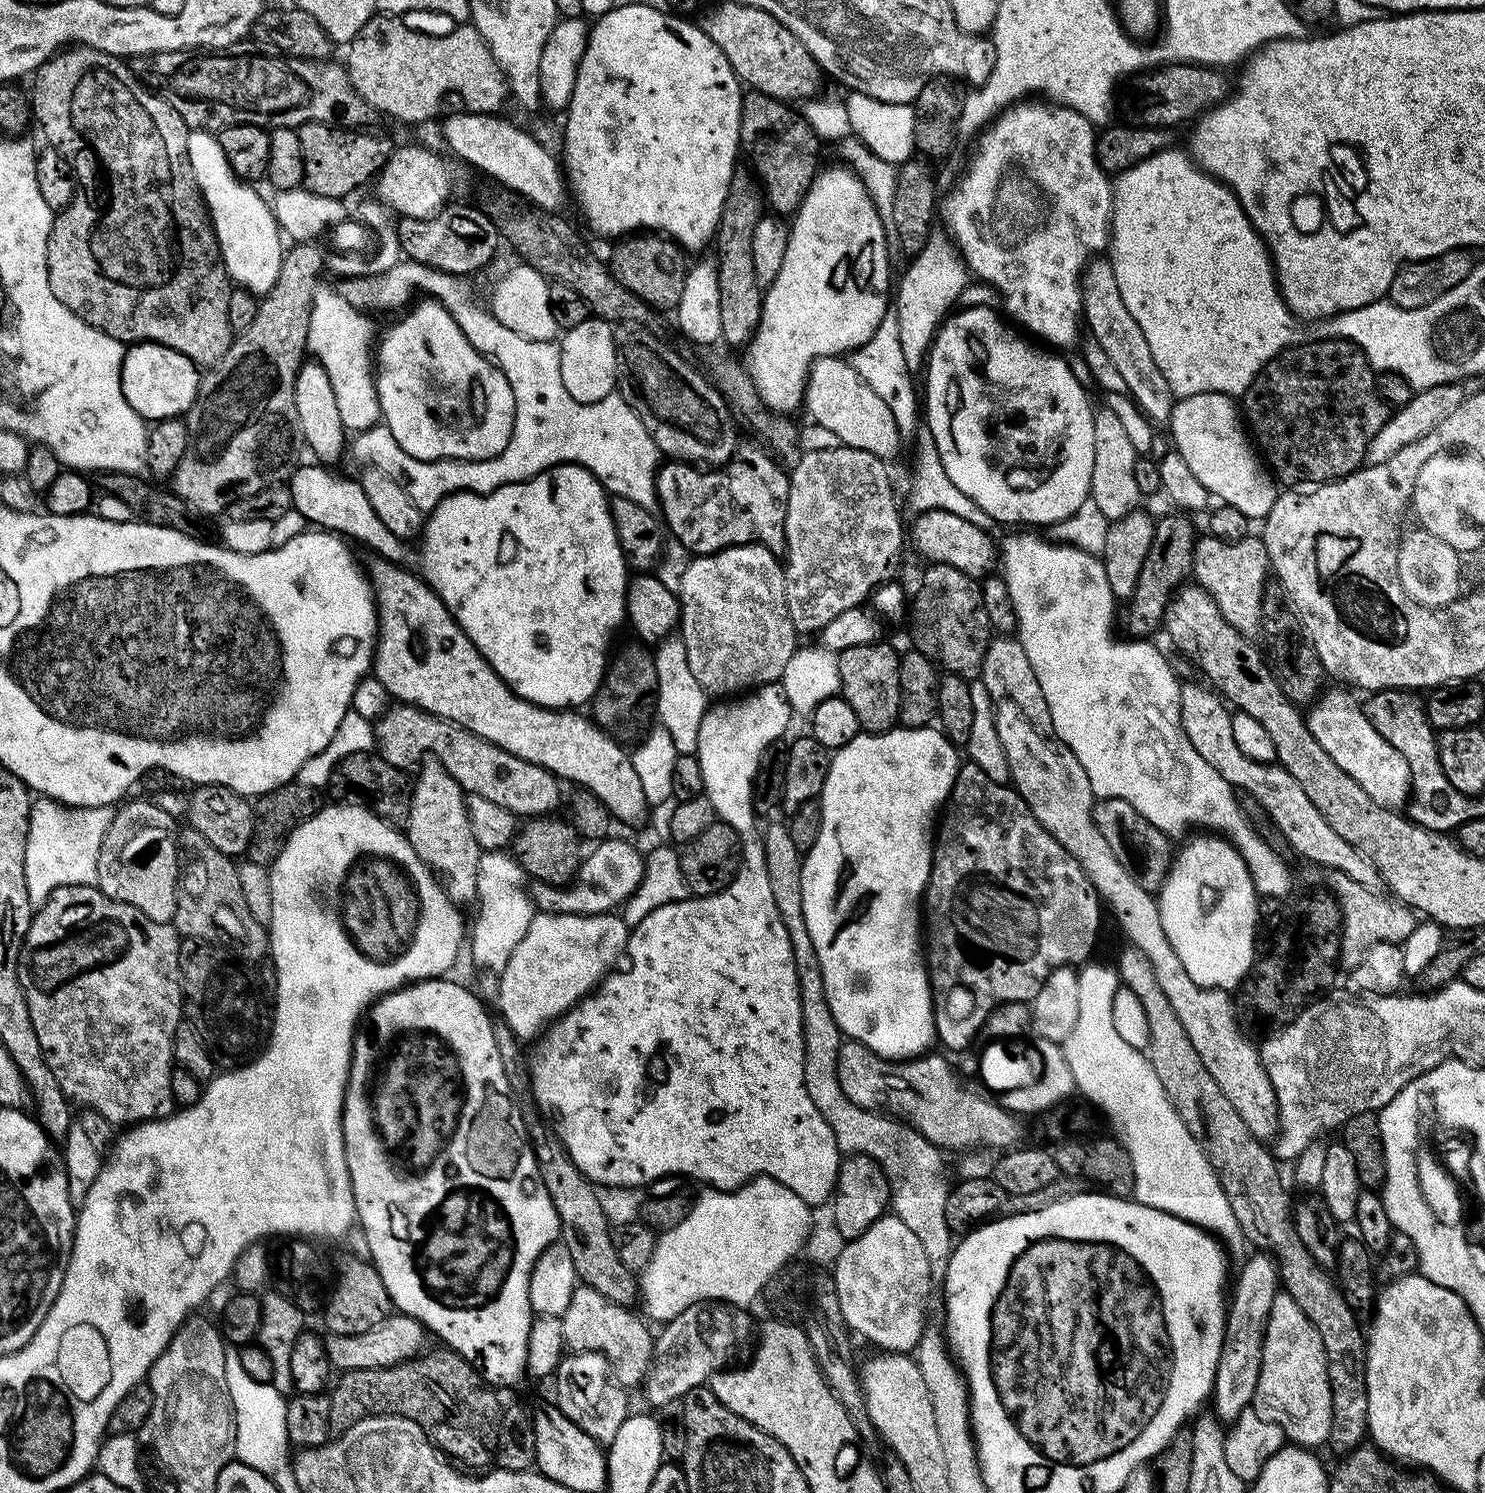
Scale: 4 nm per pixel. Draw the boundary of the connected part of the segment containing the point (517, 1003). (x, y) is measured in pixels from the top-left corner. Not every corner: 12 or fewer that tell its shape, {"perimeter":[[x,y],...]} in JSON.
{"perimeter":[[537,911],[499,973],[535,1041],[625,955],[619,915]]}

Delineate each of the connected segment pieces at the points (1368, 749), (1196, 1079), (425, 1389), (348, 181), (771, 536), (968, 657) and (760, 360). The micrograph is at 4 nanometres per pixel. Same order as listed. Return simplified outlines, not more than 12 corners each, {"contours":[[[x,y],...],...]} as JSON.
{"contours":[[[1336,686],[1307,709],[1310,734],[1374,802],[1409,799],[1406,758]],[[1142,950],[1148,1061],[1253,1249],[1322,1334],[1327,1447],[1368,1436],[1366,1332],[1310,1258],[1281,1165],[1202,1066]],[[451,1350],[343,1373],[332,1436],[418,1422],[465,1469],[497,1459],[497,1389]],[[310,122],[303,187],[348,198],[394,151],[372,130]],[[737,447],[707,470],[669,459],[656,503],[693,557],[785,549],[789,473]],[[926,567],[911,647],[977,679],[992,639],[979,581]],[[847,166],[796,209],[742,367],[780,414],[890,312],[886,221]]]}

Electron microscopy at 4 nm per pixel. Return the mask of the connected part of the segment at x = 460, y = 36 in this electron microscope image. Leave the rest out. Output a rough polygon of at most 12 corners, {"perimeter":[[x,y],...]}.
{"perimeter":[[387,14],[347,45],[377,113],[432,120],[453,92],[499,113],[508,79],[471,26],[431,36]]}

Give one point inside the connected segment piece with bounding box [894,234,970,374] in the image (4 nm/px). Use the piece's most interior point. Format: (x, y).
(924, 298)

